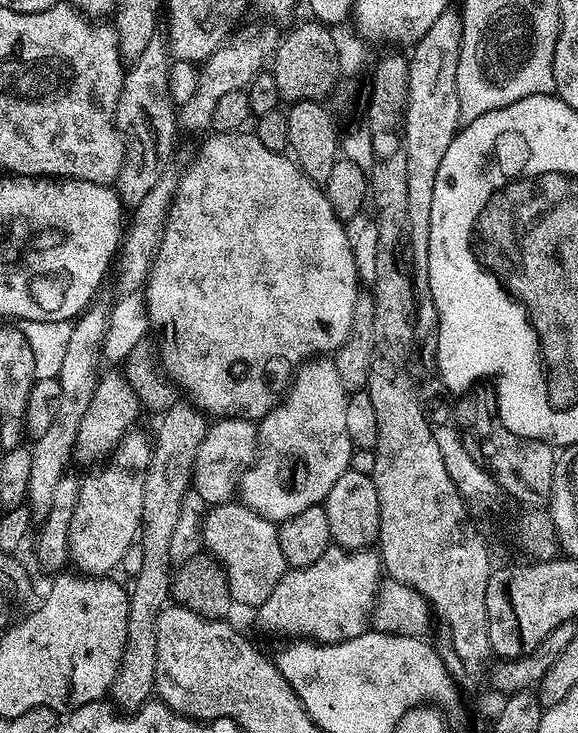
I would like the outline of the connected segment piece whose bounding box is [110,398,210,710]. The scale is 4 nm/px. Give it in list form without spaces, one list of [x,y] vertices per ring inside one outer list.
[[[184,398],[170,406],[159,420],[156,436],[154,432],[152,457],[144,471],[142,486],[142,522],[138,537],[138,545],[142,550],[142,568],[131,581],[133,584],[130,584],[126,646],[122,650],[122,662],[110,689],[111,699],[124,710],[135,710],[140,705],[148,703],[156,691],[156,619],[169,603],[172,591],[173,573],[170,568],[168,572],[168,559],[172,556],[172,539],[180,528],[184,499],[187,498],[188,492],[190,496],[190,489],[193,487],[192,468],[196,465],[198,450],[210,427],[209,417],[196,404]]]

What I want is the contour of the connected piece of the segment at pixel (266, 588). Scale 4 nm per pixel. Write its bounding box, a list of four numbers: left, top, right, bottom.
[203,502,289,610]

